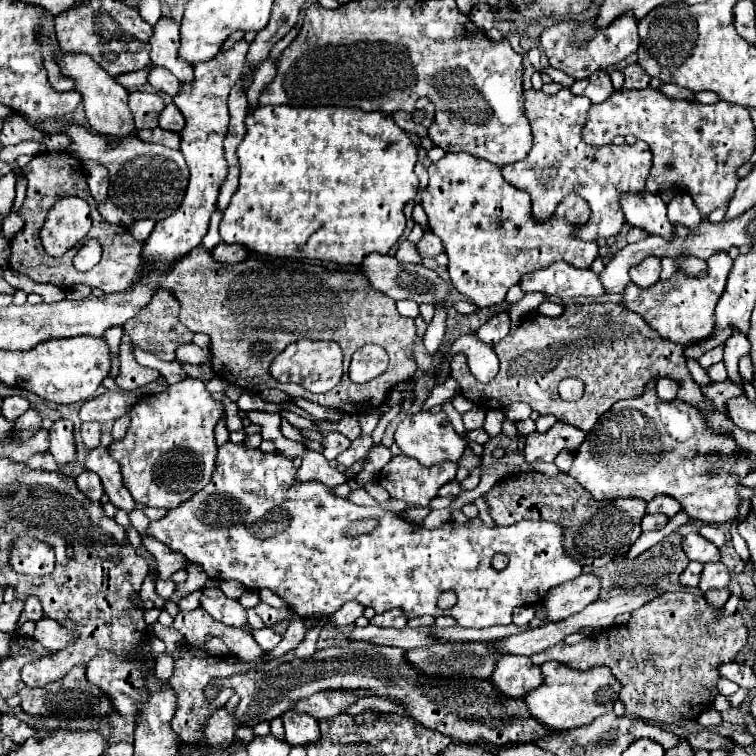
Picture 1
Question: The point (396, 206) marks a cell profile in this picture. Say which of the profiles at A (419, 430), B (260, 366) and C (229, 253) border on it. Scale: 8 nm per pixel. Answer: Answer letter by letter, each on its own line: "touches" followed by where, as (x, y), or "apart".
A: apart
B: touches (292, 258)
C: touches (239, 243)

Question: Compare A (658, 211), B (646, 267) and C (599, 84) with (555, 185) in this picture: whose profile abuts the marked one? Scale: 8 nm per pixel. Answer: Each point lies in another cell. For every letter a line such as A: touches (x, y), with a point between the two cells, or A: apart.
A: touches (619, 204)
B: apart
C: touches (581, 94)

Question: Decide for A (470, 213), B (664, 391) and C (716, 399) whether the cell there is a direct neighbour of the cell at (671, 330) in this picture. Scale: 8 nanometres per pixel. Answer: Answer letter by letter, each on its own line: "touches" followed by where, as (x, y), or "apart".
A: apart
B: apart
C: apart

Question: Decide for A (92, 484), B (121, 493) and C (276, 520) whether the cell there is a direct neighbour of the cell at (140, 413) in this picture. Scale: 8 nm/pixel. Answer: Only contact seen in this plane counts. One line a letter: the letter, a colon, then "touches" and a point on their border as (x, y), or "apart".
A: apart
B: touches (121, 476)
C: touches (204, 487)

